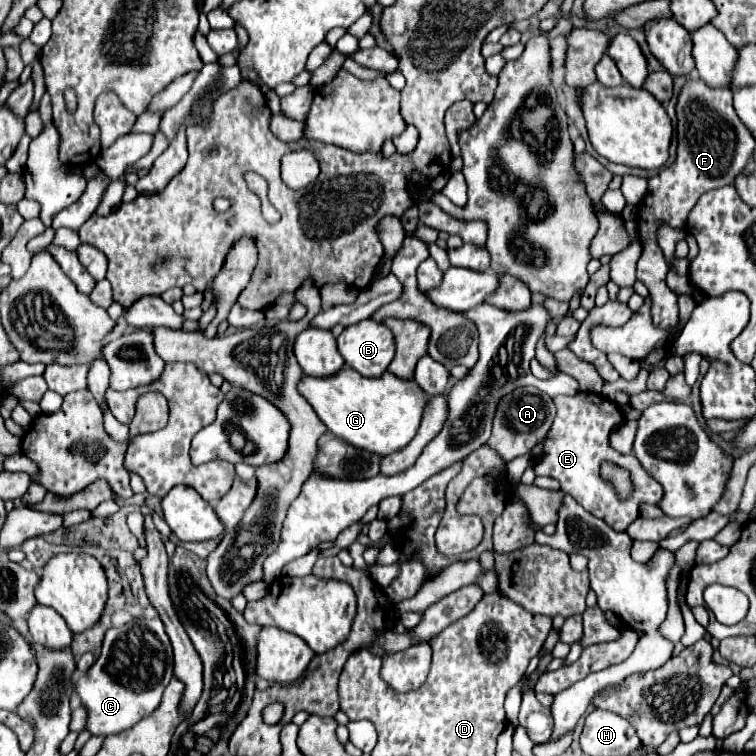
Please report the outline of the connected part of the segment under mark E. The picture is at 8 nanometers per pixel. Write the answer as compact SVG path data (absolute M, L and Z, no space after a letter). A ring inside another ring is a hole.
M578 392L574 396L556 396L556 420L548 432L544 456L536 462L536 476L556 478L566 494L570 494L582 508L592 516L604 520L614 530L626 530L638 518L638 504L650 502L658 504L662 498L662 486L648 476L634 454L620 454L610 446L610 434L616 430L616 424L624 422L624 414L616 402L594 392ZM610 462L630 472L634 492L628 500L620 500L614 486L608 484L600 474L600 464Z

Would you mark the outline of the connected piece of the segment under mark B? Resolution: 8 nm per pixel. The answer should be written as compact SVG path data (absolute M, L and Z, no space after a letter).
M372 318L360 320L352 326L346 326L344 332L338 336L338 350L350 368L356 368L364 376L378 378L380 374L386 372L388 364L394 358L394 338L392 338L392 332L384 324L380 324Z

